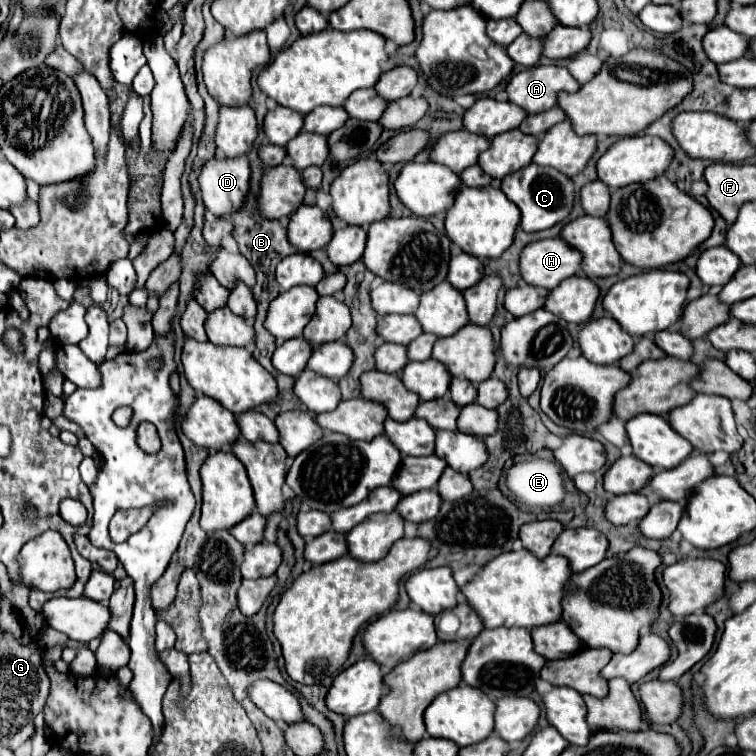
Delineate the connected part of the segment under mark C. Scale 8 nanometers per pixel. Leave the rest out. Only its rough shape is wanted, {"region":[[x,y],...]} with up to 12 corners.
{"region":[[529,164],[503,178],[521,228],[563,222],[575,186],[555,168]]}

